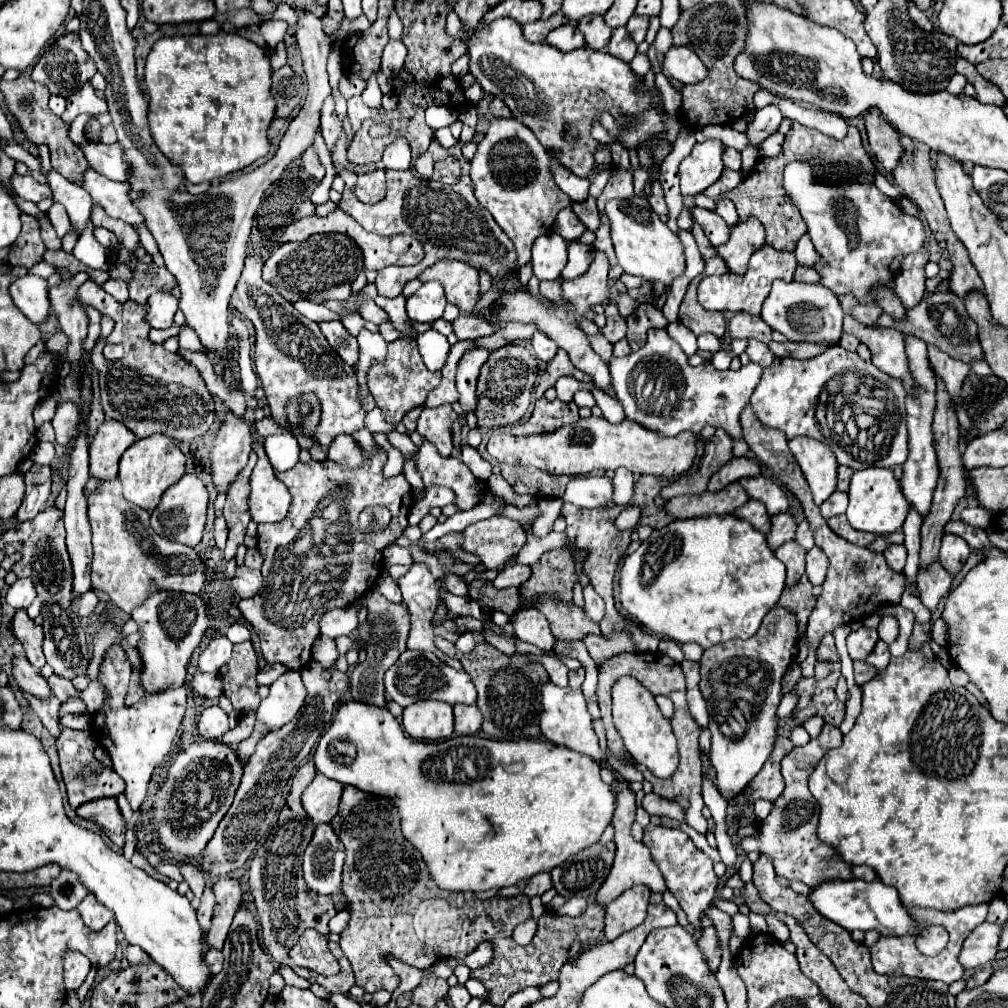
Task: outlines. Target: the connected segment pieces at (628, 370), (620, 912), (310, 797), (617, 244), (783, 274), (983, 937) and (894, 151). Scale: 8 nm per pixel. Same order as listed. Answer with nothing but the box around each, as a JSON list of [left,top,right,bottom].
[[609,330,761,440],[605,886,651,940],[301,774,345,824],[605,196,683,286],[697,244,797,314],[959,924,1003,970],[865,110,903,172]]

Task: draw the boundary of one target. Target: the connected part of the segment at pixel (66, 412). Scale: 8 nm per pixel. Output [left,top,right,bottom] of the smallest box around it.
[51,404,79,446]

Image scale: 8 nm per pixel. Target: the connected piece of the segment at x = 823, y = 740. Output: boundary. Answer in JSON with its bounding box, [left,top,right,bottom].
[741,724,853,886]

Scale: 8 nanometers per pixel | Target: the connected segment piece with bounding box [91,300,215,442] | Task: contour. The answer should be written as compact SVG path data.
M127 300L123 304L123 348L125 354L117 362L105 360L101 354L91 354L91 364L99 372L99 388L101 388L101 406L107 418L123 422L137 438L145 438L151 434L165 434L179 442L193 442L207 434L207 430L215 422L215 402L209 394L199 370L183 360L179 354L167 352L161 344L153 344L149 340L149 324L145 324L145 316L141 316L141 304Z

